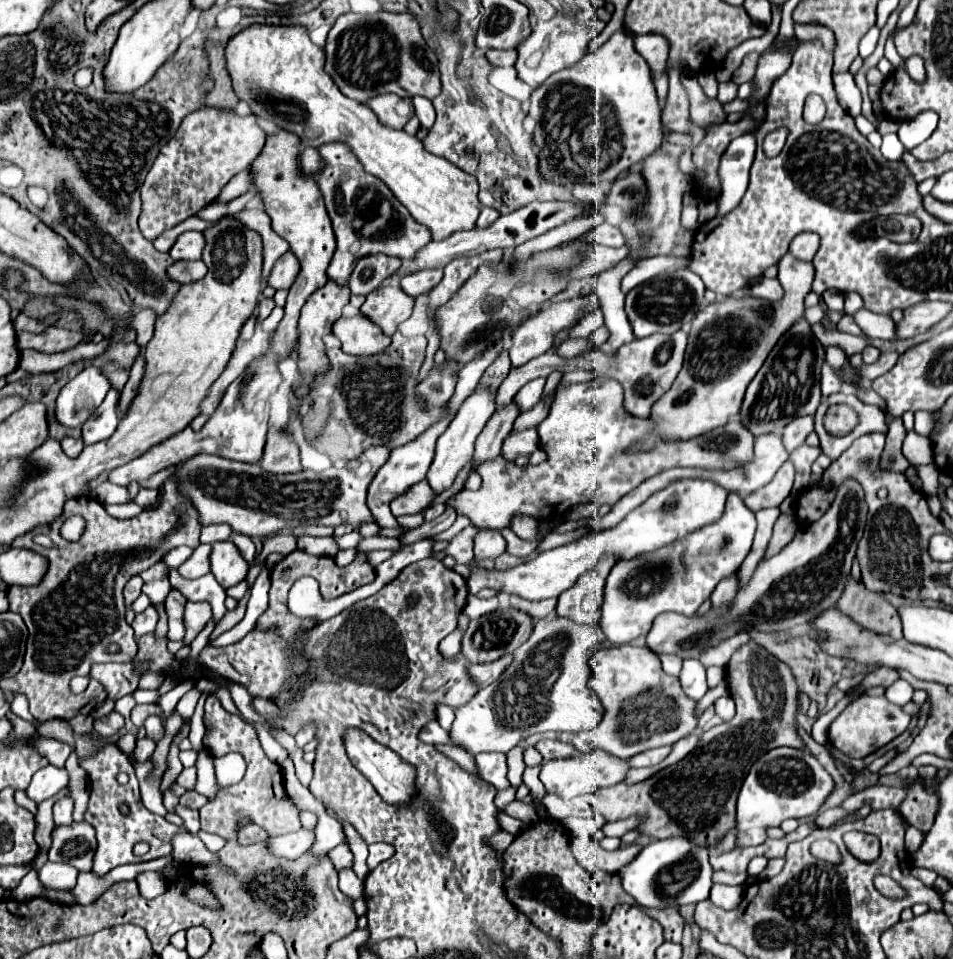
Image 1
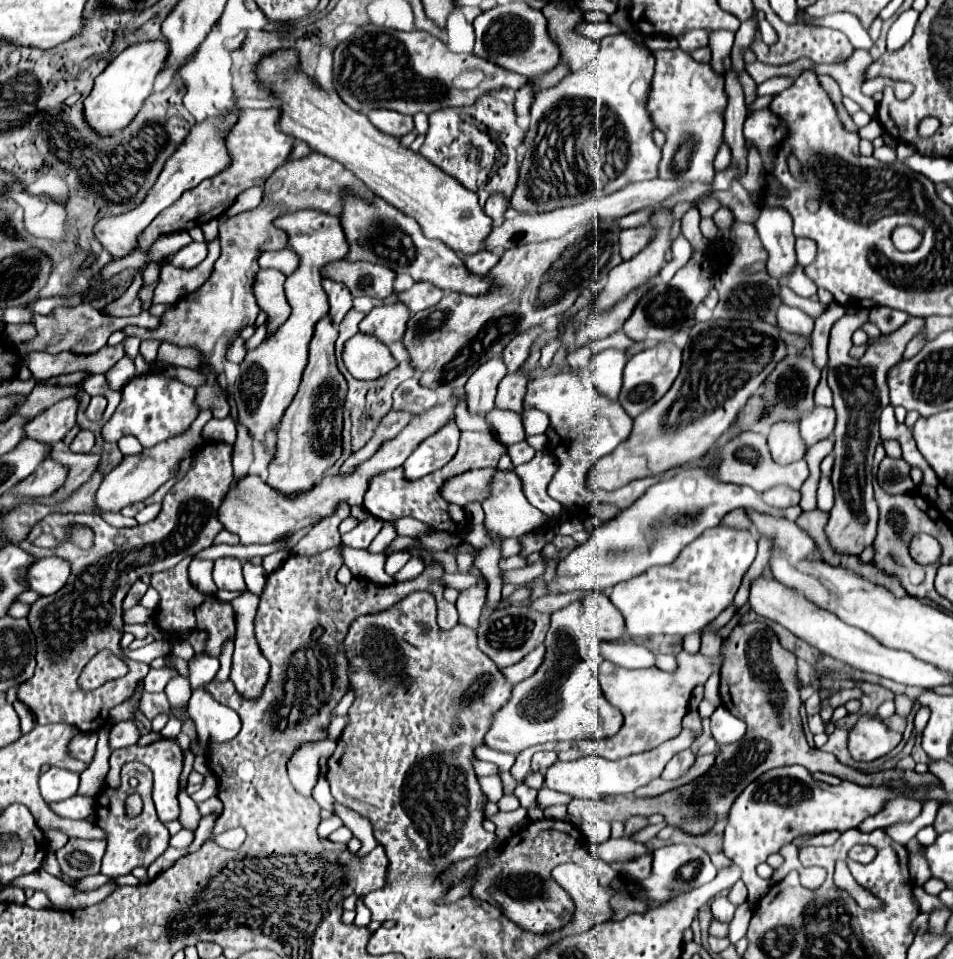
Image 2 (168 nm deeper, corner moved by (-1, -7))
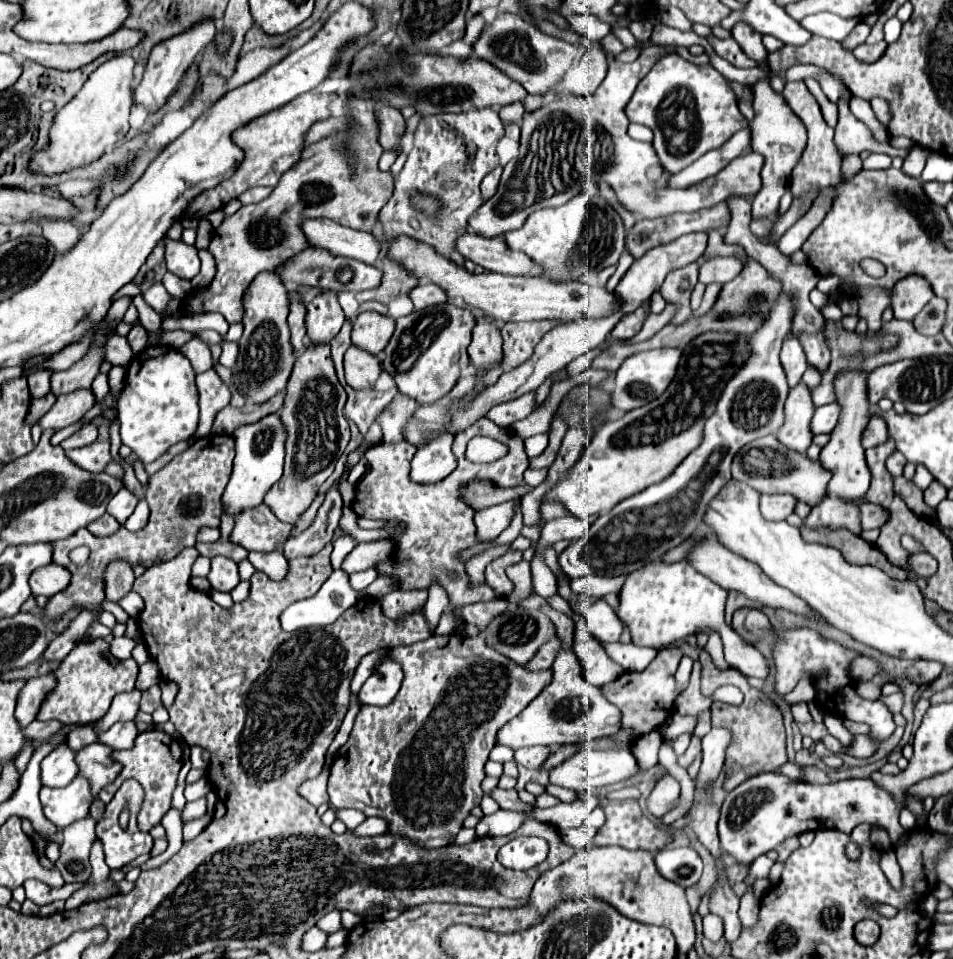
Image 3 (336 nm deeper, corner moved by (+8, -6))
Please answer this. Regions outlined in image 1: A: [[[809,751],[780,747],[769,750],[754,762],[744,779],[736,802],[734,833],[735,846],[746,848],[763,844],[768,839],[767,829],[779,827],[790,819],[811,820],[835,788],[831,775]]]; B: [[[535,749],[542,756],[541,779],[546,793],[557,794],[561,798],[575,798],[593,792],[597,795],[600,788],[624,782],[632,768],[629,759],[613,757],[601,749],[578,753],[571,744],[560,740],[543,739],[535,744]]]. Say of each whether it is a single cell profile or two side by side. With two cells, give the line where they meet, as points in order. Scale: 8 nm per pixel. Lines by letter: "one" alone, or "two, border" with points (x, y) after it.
A: one
B: two, border (577, 752), (573, 756), (548, 759), (543, 762)

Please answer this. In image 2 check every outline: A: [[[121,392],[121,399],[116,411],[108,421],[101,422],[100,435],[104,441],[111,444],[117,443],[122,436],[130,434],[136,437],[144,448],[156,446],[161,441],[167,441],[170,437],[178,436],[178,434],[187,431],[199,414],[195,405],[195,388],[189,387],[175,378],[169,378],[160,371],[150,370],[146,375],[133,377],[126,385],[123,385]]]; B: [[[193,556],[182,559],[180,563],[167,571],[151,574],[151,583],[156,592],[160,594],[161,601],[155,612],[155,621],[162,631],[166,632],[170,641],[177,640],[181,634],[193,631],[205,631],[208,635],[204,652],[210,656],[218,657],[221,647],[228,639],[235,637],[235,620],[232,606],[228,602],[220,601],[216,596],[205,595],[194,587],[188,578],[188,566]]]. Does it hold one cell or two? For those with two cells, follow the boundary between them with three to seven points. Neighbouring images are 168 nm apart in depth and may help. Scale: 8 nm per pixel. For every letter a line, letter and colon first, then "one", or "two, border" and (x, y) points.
A: one
B: one

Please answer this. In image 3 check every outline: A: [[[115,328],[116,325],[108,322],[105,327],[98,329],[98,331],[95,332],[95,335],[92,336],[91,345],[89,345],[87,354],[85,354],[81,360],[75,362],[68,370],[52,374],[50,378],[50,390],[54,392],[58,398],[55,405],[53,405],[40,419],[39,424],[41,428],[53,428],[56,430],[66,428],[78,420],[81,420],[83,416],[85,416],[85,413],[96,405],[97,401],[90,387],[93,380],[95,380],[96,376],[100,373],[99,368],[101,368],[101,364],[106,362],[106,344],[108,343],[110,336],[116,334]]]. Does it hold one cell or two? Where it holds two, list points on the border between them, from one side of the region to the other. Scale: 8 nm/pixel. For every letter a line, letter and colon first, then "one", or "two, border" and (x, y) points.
A: two, border (89, 387), (81, 387), (73, 391), (61, 393), (58, 397)

